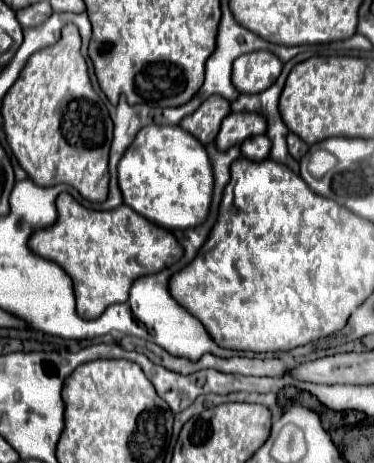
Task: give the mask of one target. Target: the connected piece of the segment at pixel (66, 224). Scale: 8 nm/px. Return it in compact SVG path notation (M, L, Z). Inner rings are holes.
M62 192L56 200L56 208L56 224L34 232L30 248L58 262L72 276L76 310L82 318L98 318L108 306L126 302L134 280L156 274L184 256L184 248L170 230L144 220L144 216L126 204L114 210L96 212L78 204L68 192Z

